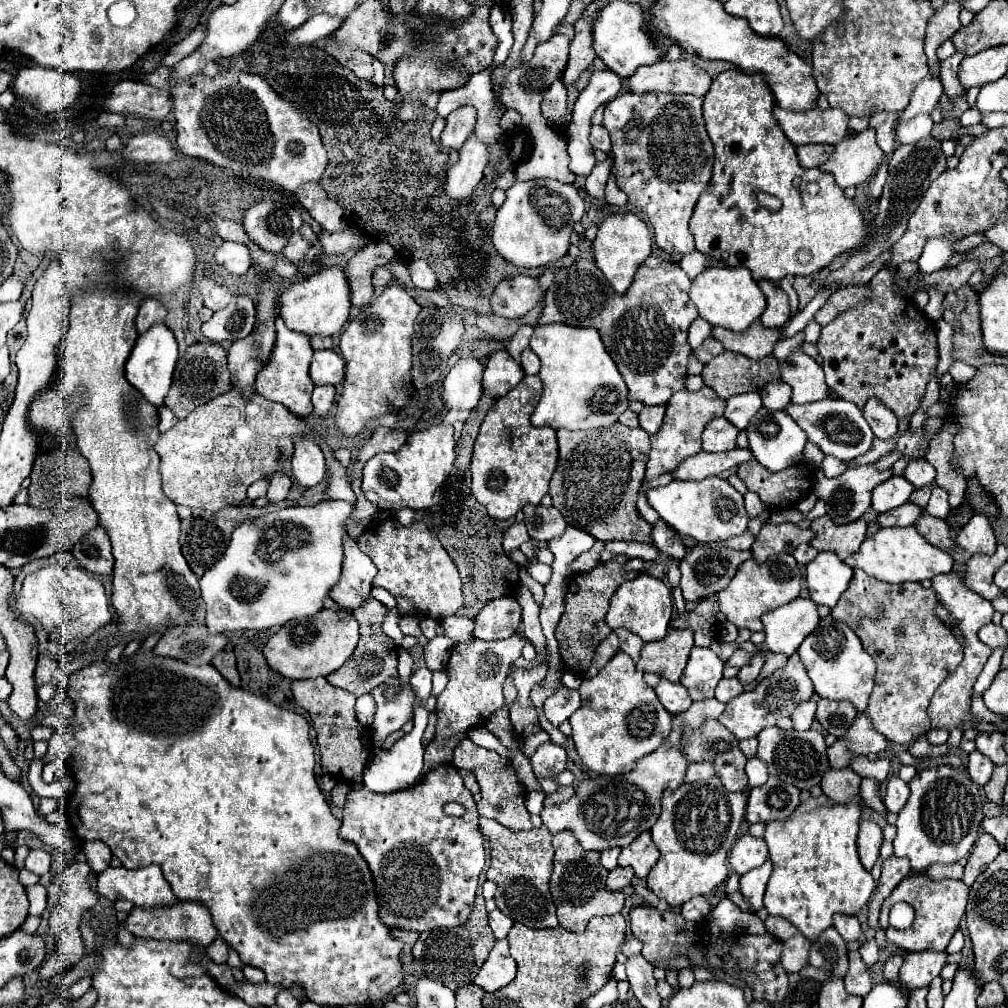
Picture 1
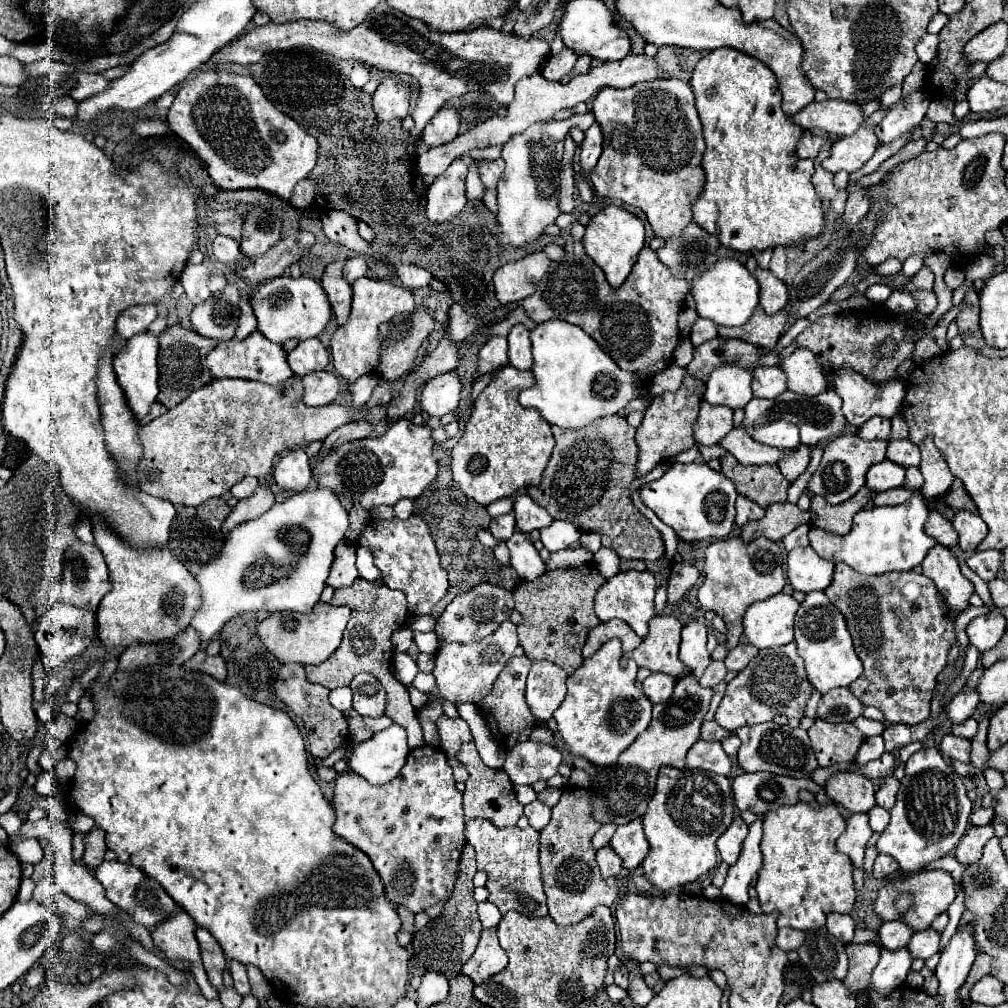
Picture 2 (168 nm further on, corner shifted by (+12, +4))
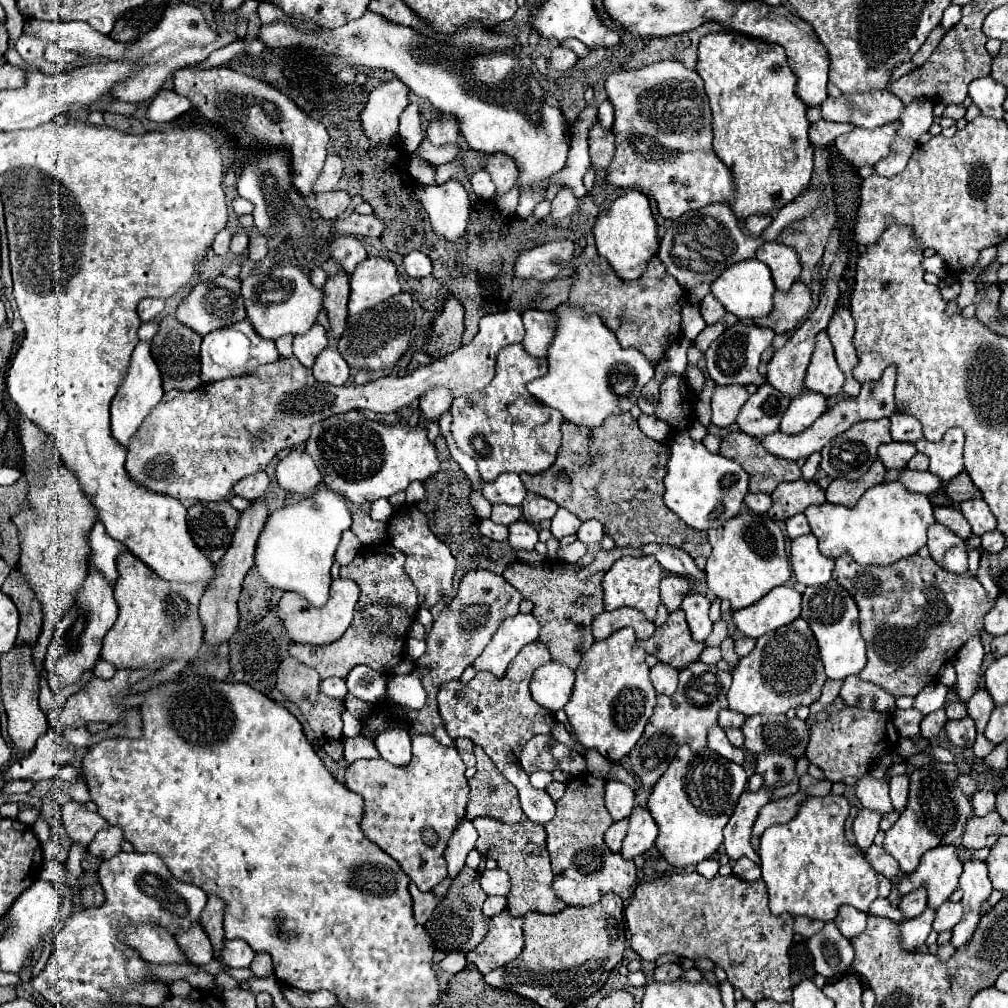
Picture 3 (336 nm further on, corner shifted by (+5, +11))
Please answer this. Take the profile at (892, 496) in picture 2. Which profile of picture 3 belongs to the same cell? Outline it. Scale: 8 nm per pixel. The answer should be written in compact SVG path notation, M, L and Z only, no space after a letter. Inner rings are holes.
M903 470L899 476L899 482L909 490L909 492L919 492L919 494L931 494L941 486L941 480L929 472L913 472L913 470Z

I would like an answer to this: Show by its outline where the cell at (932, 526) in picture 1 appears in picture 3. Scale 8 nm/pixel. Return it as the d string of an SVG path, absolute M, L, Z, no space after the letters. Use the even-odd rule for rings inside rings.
M939 506L935 508L935 520L943 526L947 526L953 534L957 534L959 538L967 540L971 536L971 528L967 524L967 520L963 518L961 510L957 508L949 508L949 506Z

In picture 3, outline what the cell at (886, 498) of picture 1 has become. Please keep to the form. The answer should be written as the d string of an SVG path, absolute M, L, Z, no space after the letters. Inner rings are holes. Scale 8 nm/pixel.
M891 442L885 446L879 446L879 458L887 470L905 470L913 454L917 454L915 446L905 442Z

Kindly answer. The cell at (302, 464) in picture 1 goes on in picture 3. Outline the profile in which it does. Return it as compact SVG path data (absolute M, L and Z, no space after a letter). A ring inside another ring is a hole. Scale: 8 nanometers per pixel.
M293 450L277 464L277 482L287 492L311 496L313 490L321 484L321 472L307 452Z

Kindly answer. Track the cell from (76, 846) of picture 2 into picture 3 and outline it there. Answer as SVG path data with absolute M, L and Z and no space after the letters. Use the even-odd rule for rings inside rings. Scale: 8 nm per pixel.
M73 800L62 805L61 817L71 842L77 842L83 846L89 846L93 836L101 828L109 826L109 822L105 818L101 818L97 812L89 812L83 804Z

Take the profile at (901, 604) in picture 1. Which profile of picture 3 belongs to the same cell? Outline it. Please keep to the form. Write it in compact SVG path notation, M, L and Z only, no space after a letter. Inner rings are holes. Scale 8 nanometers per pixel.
M841 554L835 560L833 580L849 590L859 608L859 628L867 644L867 666L859 678L881 686L895 698L917 696L927 684L935 682L941 666L949 662L971 636L983 632L981 620L993 606L979 580L971 578L969 572L963 576L945 572L933 558L921 558L919 554L889 566L861 566L849 554Z

